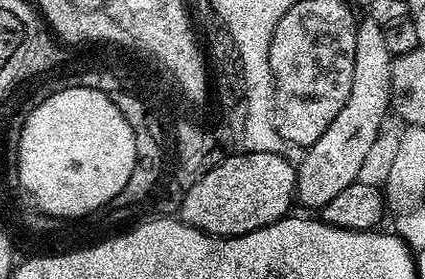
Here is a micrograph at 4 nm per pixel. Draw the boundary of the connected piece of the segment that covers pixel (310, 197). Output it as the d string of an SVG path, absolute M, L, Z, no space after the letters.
M369 18L360 19L357 23L357 46L353 50L353 90L349 90L349 98L345 106L333 122L329 122L329 130L317 138L307 148L302 162L297 166L295 174L295 194L298 203L307 208L322 210L325 202L330 202L336 194L341 194L345 186L356 183L379 140L379 131L387 120L387 112L392 111L391 91L393 90L393 57L389 46L385 43L383 25Z

